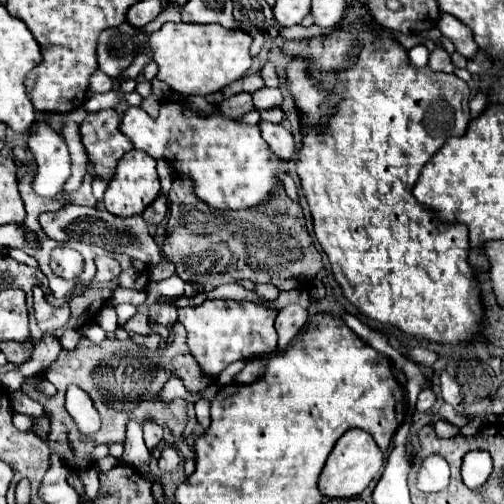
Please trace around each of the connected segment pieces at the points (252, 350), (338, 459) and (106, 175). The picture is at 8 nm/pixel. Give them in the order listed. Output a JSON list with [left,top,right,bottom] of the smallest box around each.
[[178,299,276,377],[320,429,384,499],[80,109,134,183]]

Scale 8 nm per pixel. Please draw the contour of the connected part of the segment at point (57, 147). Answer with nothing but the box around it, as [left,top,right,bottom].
[28,113,70,199]

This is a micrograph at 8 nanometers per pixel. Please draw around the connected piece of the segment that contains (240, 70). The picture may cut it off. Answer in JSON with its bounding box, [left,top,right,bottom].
[150,23,252,95]

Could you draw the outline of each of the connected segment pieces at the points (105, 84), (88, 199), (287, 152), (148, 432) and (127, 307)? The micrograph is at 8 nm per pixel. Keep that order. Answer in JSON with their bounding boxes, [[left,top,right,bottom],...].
[[88,71,116,95],[70,175,94,205],[260,121,296,161],[144,421,164,449],[115,304,136,327]]

